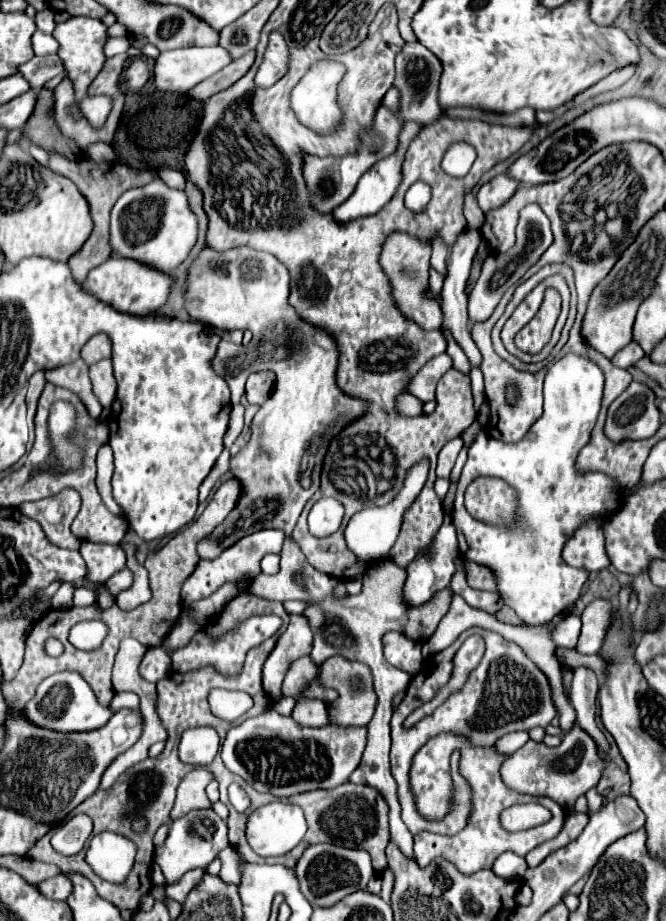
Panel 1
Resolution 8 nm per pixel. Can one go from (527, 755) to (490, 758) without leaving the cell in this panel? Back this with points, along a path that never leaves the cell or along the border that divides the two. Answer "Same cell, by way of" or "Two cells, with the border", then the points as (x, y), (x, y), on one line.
Two cells, with the border (510, 755), (510, 758), (501, 767), (501, 775), (506, 786), (524, 794), (550, 797), (552, 800), (558, 801), (558, 804), (561, 804), (566, 811)

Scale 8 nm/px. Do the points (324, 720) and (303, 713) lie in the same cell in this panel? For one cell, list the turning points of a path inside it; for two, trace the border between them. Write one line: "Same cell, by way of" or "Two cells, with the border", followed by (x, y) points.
Same cell, by way of (313, 720)

